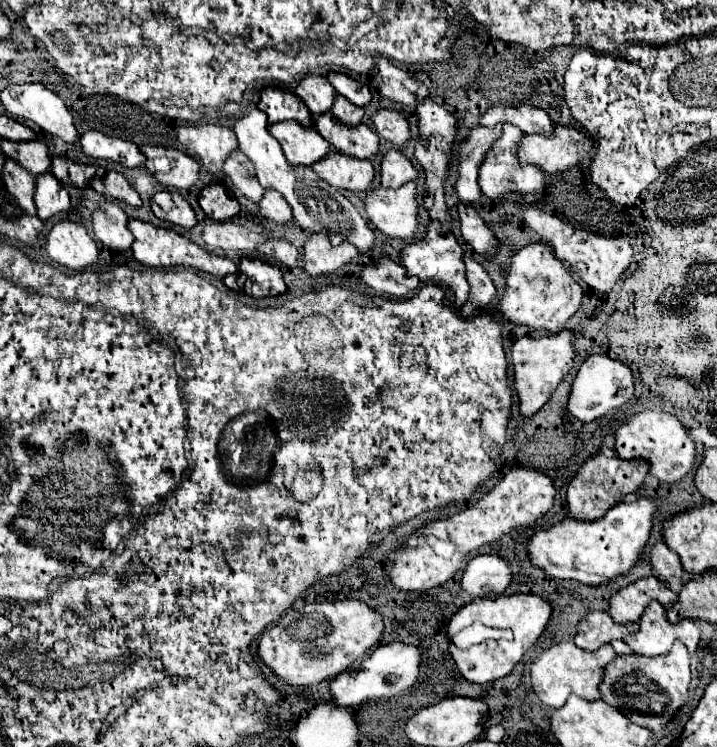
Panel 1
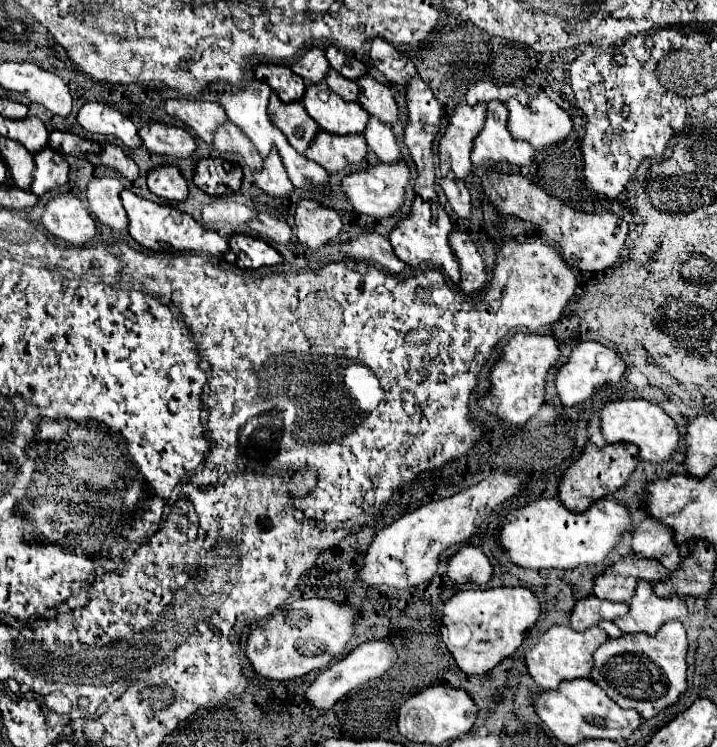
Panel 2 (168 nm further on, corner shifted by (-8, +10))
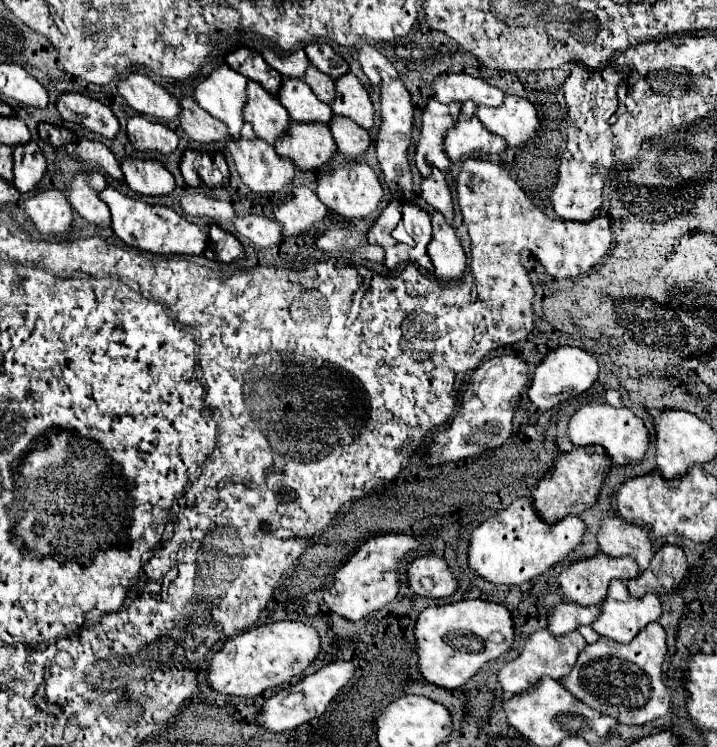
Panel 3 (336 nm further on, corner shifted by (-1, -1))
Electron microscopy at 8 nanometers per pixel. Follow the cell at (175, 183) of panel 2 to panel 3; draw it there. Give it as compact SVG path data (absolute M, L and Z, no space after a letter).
M131 160L121 162L121 170L127 176L127 186L143 196L169 196L175 190L175 178L157 160Z

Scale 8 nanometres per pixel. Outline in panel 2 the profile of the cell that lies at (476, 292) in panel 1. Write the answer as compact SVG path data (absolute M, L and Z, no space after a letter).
M452 229L448 245L460 263L460 289L468 295L482 289L488 275L484 271L484 259L478 255L478 249L472 243L472 239L466 233Z

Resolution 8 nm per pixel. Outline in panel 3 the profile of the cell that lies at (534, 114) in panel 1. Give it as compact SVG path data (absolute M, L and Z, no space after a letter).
M469 74L441 76L433 82L433 88L435 98L441 104L473 100L479 106L501 106L505 100L505 94L499 88L489 86L485 80L473 78Z

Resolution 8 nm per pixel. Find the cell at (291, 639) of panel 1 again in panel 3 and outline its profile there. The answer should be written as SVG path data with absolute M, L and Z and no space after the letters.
M271 622L251 628L225 642L221 652L211 660L207 680L213 690L231 696L259 696L299 678L305 668L313 666L321 652L319 632L303 622Z

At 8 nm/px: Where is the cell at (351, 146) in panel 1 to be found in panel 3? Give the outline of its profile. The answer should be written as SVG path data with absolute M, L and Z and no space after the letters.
M283 80L283 86L279 90L279 102L285 106L291 120L301 124L329 124L329 120L333 118L331 106L317 100L317 96L313 96L311 88L303 80Z

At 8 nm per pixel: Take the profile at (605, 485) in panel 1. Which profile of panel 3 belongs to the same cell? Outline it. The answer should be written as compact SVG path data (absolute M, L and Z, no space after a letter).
M585 446L585 448L575 448L573 452L565 452L557 458L553 472L547 474L547 478L539 480L533 488L533 498L535 498L535 508L541 514L541 518L549 524L555 524L557 520L575 514L579 516L587 508L591 508L603 488L605 478L611 472L613 462L609 456L605 456L605 448L601 446Z

